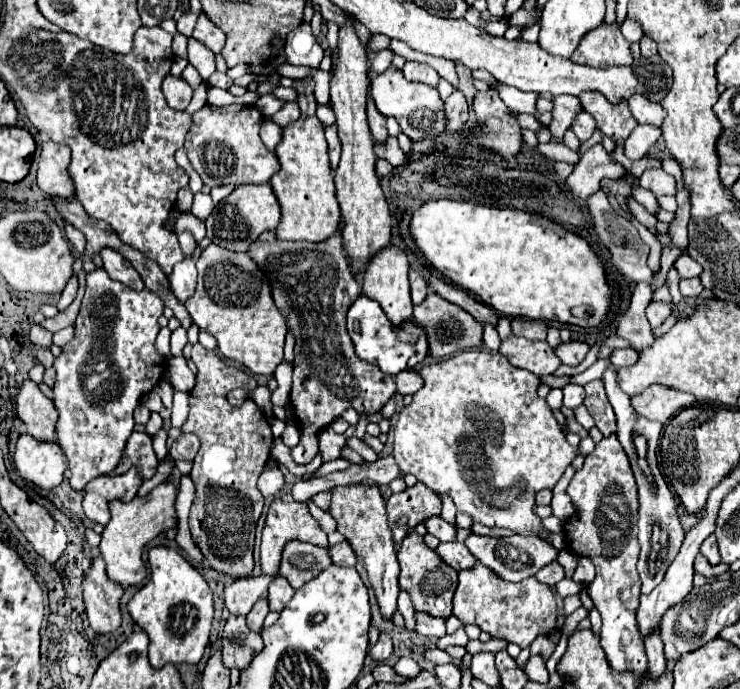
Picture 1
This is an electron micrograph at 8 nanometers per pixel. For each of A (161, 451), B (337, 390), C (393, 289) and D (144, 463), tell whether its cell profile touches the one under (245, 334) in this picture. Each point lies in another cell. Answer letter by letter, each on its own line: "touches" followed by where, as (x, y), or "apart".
A: apart
B: touches (270, 288)
C: apart
D: apart

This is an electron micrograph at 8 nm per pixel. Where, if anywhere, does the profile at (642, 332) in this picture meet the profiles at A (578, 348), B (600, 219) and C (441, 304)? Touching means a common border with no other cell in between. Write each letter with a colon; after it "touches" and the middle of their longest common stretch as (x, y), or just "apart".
A: apart
B: touches (641, 281)
C: apart

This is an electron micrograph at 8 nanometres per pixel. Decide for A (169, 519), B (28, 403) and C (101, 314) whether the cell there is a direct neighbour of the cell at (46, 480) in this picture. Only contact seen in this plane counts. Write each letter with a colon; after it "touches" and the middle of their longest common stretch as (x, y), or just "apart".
A: apart
B: touches (40, 438)
C: touches (63, 452)

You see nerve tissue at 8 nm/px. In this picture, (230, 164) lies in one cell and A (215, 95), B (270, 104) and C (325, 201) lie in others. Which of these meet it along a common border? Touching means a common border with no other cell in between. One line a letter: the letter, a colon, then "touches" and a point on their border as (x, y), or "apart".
A: touches (222, 105)
B: touches (259, 111)
C: touches (278, 165)

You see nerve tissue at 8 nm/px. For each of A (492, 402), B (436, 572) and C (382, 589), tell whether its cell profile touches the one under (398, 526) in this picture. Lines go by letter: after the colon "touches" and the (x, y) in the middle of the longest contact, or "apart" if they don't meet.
A: touches (427, 487)
B: touches (403, 537)
C: touches (388, 524)

